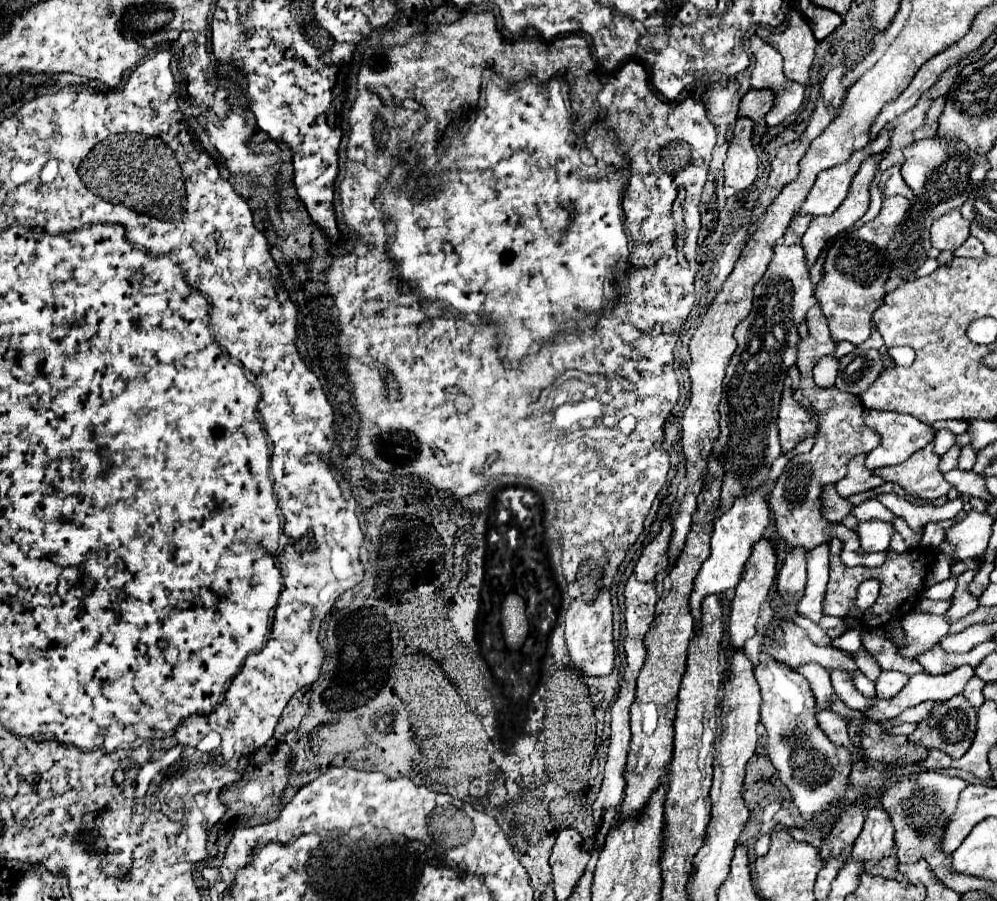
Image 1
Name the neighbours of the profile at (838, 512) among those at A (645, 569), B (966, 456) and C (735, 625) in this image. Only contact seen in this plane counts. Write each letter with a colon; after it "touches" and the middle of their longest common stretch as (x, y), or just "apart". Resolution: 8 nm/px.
A: apart
B: apart
C: apart

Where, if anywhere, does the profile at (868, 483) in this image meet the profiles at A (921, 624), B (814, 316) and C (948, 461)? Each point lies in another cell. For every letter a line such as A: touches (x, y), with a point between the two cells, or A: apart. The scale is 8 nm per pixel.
A: apart
B: touches (846, 467)
C: apart

